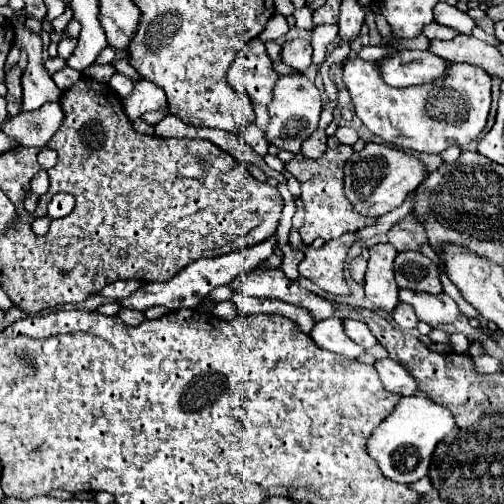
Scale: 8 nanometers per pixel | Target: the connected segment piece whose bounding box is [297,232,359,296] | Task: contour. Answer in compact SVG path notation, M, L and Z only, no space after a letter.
M359 232L343 234L341 238L327 240L321 248L305 248L305 258L297 266L299 274L313 284L317 284L323 292L335 296L349 296L351 286L345 282L343 266L349 248L355 244Z

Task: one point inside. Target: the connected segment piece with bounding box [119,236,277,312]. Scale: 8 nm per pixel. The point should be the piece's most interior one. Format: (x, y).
(194, 282)

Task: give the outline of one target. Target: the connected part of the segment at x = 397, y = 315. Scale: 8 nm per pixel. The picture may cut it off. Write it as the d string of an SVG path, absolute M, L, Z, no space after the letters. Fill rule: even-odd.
M399 302L393 310L393 320L401 326L401 328L415 328L417 326L417 316L415 310L411 310L411 306L407 306L405 302Z

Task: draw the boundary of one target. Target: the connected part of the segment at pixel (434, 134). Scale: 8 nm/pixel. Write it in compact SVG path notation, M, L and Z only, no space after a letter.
M357 58L345 64L343 82L347 86L347 92L351 96L351 102L355 106L355 114L359 116L359 120L383 142L395 144L401 150L439 154L449 146L463 148L481 134L487 122L489 106L491 106L491 76L481 66L475 66L475 64L449 62L447 76L439 78L439 82L429 82L429 84L411 86L411 88L391 88L379 76L379 70L375 64Z

